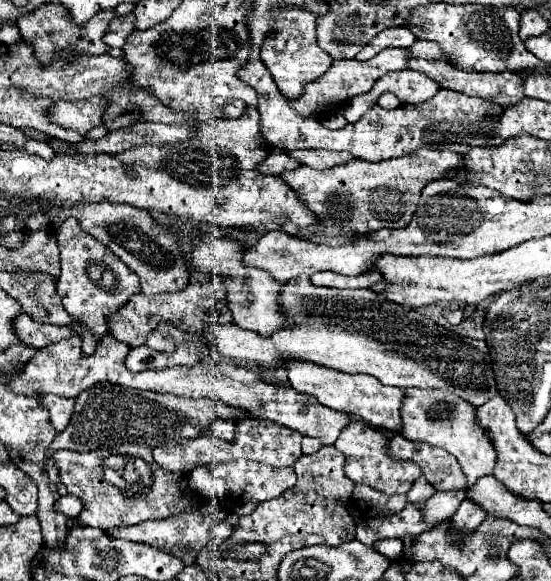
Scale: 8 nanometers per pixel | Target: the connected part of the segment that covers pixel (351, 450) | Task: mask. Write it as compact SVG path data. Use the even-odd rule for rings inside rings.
M357 420L357 422L349 422L335 446L345 454L345 476L349 476L355 484L361 482L361 484L367 484L375 490L381 490L385 494L407 494L409 488L413 486L413 482L421 476L421 468L411 462L411 460L393 460L387 452L385 452L385 446L387 446L387 438L375 430L373 426Z

